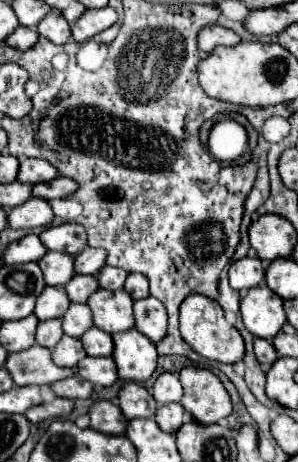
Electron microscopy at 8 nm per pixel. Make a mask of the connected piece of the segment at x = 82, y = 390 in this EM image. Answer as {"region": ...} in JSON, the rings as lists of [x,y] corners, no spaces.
{"region":[[[70,376],[70,378],[64,378],[64,380],[58,380],[54,384],[50,384],[52,392],[60,398],[88,398],[92,394],[92,384],[84,382],[80,376]]]}

